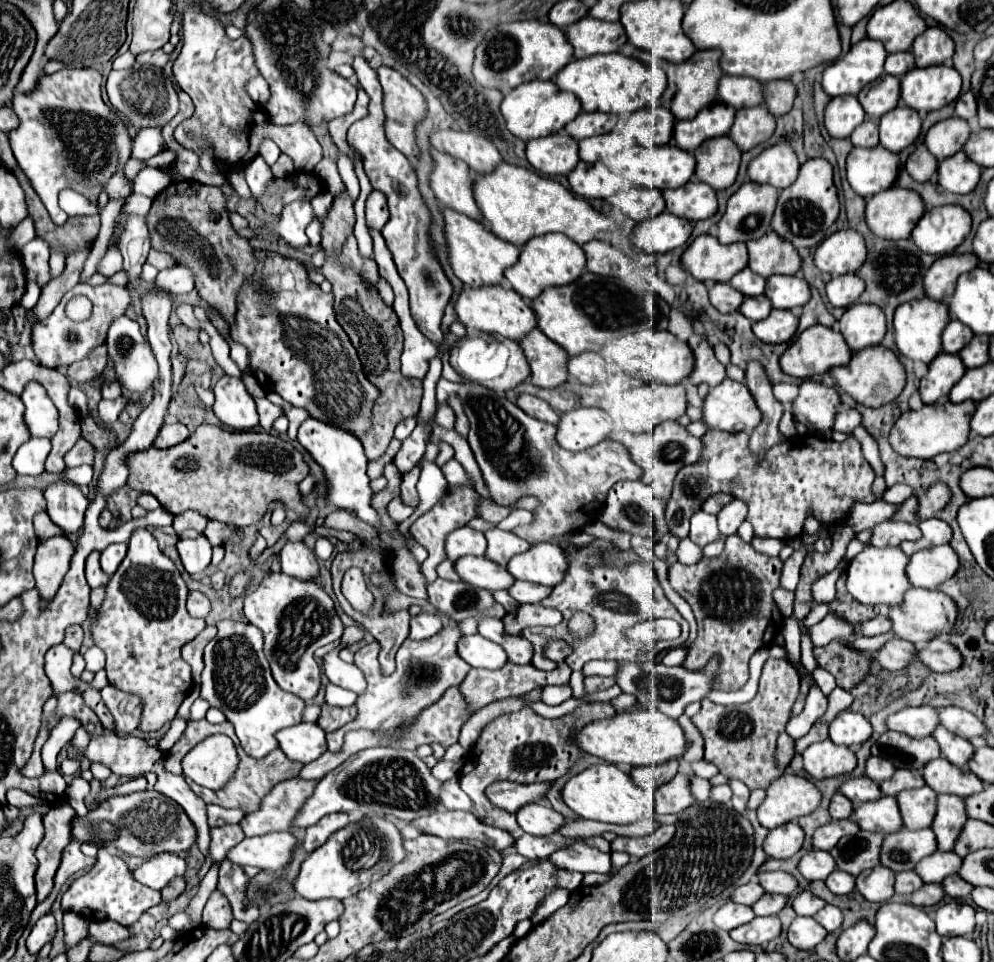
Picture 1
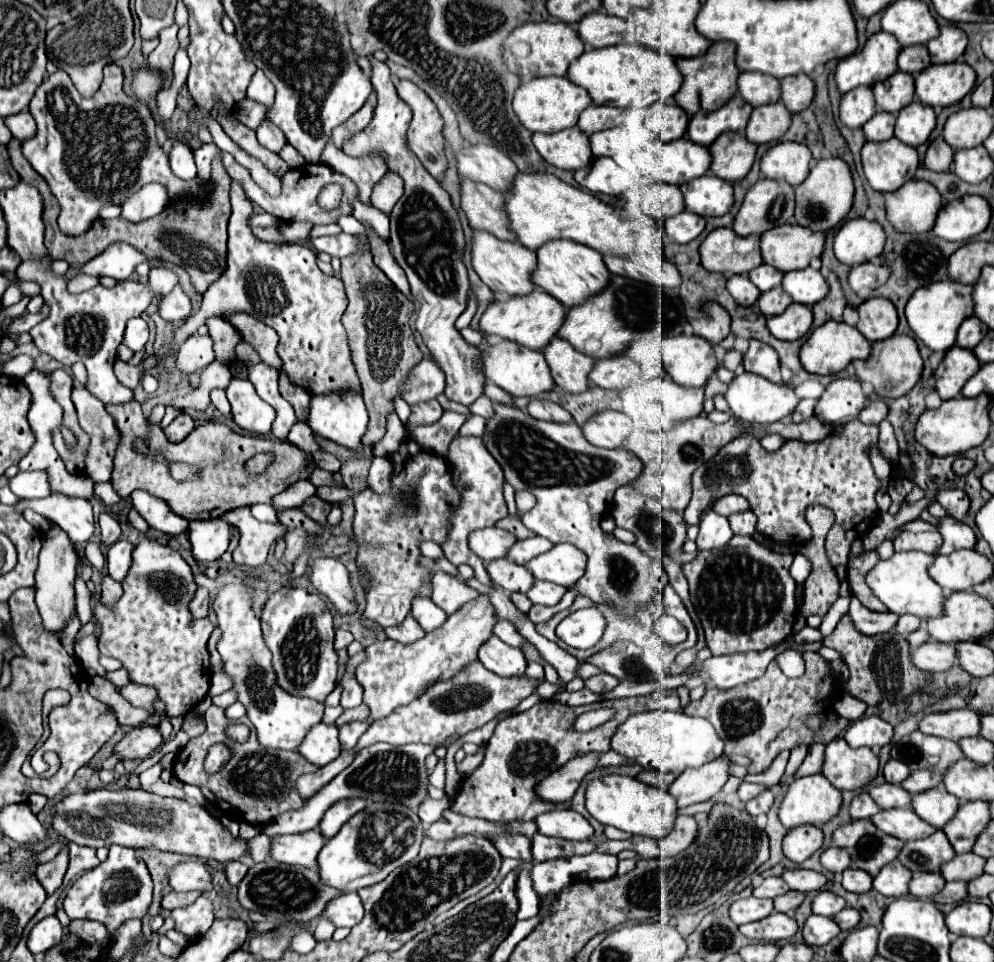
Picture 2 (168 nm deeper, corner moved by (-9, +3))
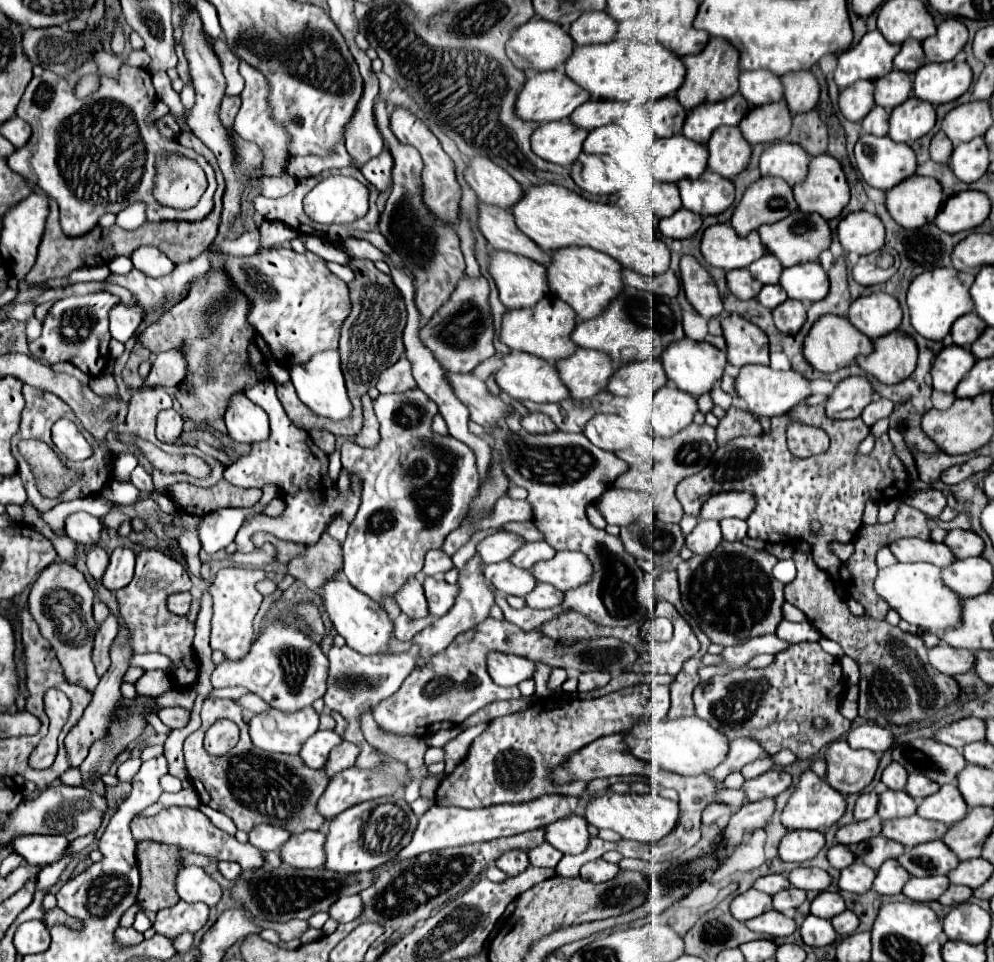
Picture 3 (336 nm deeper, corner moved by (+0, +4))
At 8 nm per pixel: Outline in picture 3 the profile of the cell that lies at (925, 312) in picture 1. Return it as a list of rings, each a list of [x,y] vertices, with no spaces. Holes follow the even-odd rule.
[[[935,268],[919,274],[919,278],[911,282],[907,292],[911,324],[915,326],[915,330],[929,340],[943,340],[949,334],[953,322],[959,316],[973,310],[973,302],[969,294],[971,282],[973,282],[971,274],[959,272],[955,268]]]

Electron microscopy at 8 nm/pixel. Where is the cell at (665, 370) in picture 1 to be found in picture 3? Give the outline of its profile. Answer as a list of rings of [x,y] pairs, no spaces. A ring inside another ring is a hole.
[[[683,338],[679,342],[673,342],[661,356],[663,368],[667,372],[667,378],[671,382],[675,382],[675,386],[695,398],[699,398],[701,394],[709,394],[713,384],[721,380],[723,370],[727,366],[727,354],[719,348],[715,348],[709,342],[693,342],[689,338]]]

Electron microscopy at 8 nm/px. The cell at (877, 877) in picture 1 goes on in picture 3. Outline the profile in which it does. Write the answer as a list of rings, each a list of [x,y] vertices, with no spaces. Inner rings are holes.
[[[887,860],[877,870],[873,890],[879,894],[885,894],[885,896],[895,896],[895,894],[901,894],[903,886],[907,884],[909,878],[911,878],[911,874],[897,860]]]

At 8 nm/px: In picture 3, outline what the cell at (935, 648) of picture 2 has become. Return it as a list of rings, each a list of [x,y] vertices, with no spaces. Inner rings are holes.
[[[939,644],[929,650],[929,662],[947,676],[965,674],[975,666],[975,652],[971,650],[957,650],[947,644]]]

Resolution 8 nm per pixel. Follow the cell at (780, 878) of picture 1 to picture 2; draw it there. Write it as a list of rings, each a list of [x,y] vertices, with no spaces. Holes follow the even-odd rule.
[[[788,869],[788,871],[782,873],[782,879],[786,881],[786,885],[790,889],[802,891],[802,893],[818,891],[828,883],[828,879],[822,873],[808,871],[808,869]]]

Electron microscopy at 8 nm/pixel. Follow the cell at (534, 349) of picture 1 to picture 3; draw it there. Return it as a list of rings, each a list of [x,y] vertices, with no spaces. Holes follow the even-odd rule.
[[[579,348],[567,360],[559,360],[555,368],[573,398],[593,398],[607,388],[607,382],[619,366],[603,352]]]

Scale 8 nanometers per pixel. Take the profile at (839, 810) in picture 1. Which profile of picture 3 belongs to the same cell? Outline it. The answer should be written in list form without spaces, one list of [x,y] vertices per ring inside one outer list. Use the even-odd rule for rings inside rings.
[[[875,790],[861,794],[857,798],[855,812],[853,812],[855,820],[867,820],[867,818],[871,818],[877,812],[877,806],[879,806],[879,794]]]

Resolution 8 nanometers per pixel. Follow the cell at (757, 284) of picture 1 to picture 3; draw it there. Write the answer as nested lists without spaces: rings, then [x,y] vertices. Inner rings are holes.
[[[767,252],[763,258],[759,258],[757,262],[753,262],[749,266],[749,272],[763,284],[777,284],[779,276],[783,272],[783,266],[773,254]]]

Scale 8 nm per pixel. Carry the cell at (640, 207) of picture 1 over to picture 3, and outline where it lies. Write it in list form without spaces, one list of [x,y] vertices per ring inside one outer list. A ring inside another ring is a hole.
[[[655,184],[655,190],[653,190],[655,216],[661,220],[671,216],[679,208],[681,208],[681,198],[679,198],[677,184]]]

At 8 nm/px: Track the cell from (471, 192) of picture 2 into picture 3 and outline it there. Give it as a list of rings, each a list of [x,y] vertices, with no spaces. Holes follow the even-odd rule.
[[[479,204],[479,228],[491,248],[527,256],[543,266],[551,264],[551,254],[541,250],[529,236],[525,236],[517,228],[511,210]]]

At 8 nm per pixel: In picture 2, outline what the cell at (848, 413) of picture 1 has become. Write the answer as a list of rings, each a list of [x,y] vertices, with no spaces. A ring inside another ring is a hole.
[[[868,401],[866,407],[860,411],[858,419],[864,423],[864,425],[878,425],[888,413],[888,407],[884,401]]]

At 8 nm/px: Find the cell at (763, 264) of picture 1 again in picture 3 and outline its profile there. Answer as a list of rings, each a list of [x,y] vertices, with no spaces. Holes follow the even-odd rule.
[[[795,210],[791,216],[775,222],[775,224],[763,224],[759,228],[759,234],[761,234],[761,242],[765,244],[765,248],[771,254],[775,254],[785,268],[801,264],[801,262],[817,260],[819,252],[827,250],[831,244],[831,228],[829,228],[827,220],[823,220],[823,216],[819,216],[819,214],[803,214],[799,210]]]

